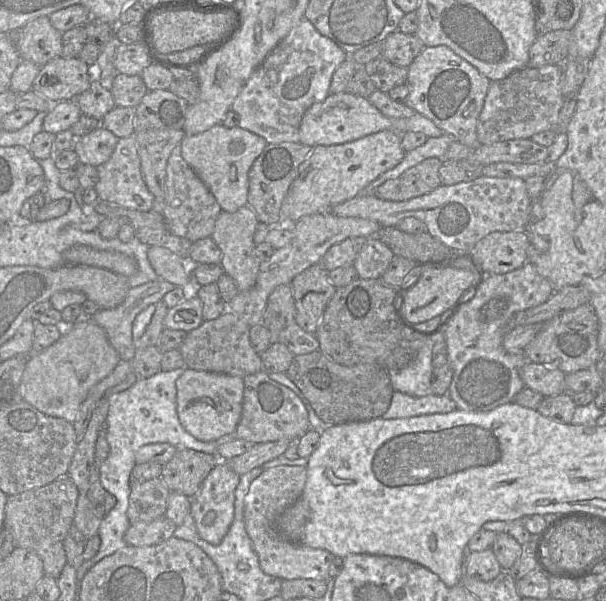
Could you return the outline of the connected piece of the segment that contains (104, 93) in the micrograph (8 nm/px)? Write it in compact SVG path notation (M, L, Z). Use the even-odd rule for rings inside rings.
M93 80L89 88L74 99L82 115L101 121L104 116L116 107L109 83Z

